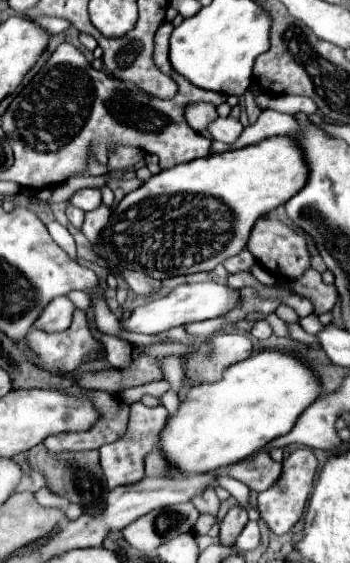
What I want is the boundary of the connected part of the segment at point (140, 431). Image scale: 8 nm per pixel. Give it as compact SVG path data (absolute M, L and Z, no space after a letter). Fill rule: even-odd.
M132 403L126 435L100 449L100 465L102 465L104 477L108 481L108 489L124 487L126 483L138 483L138 479L144 477L144 455L150 453L150 449L158 443L158 435L166 423L166 417L168 417L168 413L162 405L146 407L144 403Z

